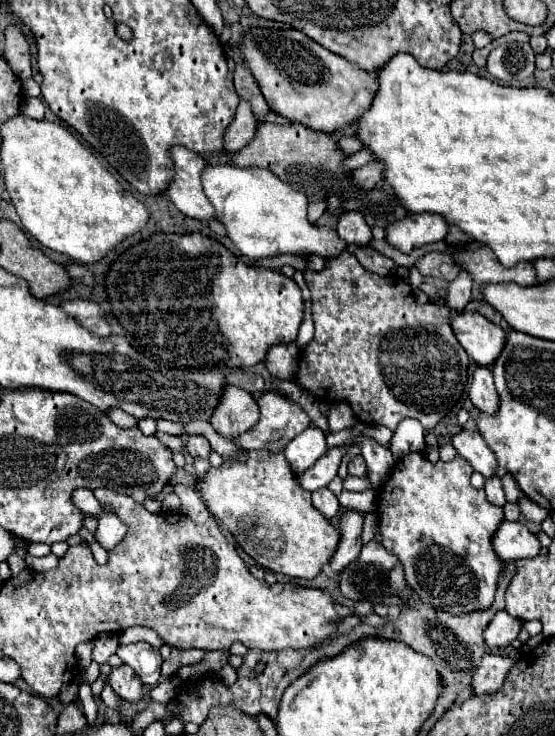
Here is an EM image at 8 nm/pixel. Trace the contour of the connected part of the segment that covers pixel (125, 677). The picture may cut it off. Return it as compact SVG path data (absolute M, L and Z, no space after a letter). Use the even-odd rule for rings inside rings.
M121 665L121 667L113 667L111 673L109 673L109 683L113 687L113 691L127 699L127 701L139 701L141 699L141 689L143 689L143 683L139 681L139 677L135 677L135 673L127 667L127 665Z

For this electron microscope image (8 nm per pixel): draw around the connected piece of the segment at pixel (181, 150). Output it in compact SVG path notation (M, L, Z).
M171 147L171 159L175 163L175 175L165 187L165 195L183 215L203 223L213 219L215 211L207 201L199 181L199 173L205 167L203 157L185 147Z

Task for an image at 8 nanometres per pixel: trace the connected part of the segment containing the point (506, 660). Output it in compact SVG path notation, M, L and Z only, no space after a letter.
M485 653L483 655L483 661L479 663L479 667L475 669L473 677L471 677L471 687L473 687L473 695L479 697L479 695L495 695L511 667L517 663L519 659L517 657L505 657L505 655L493 655L493 653Z

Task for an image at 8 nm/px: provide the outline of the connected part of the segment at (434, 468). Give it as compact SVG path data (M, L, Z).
M409 453L397 461L391 477L377 489L377 517L383 547L399 557L407 585L423 599L423 603L455 615L489 607L501 573L501 559L491 549L491 537L503 521L503 509L491 505L483 489L471 487L471 475L473 467L463 457L455 457L449 463L431 463L423 453Z

